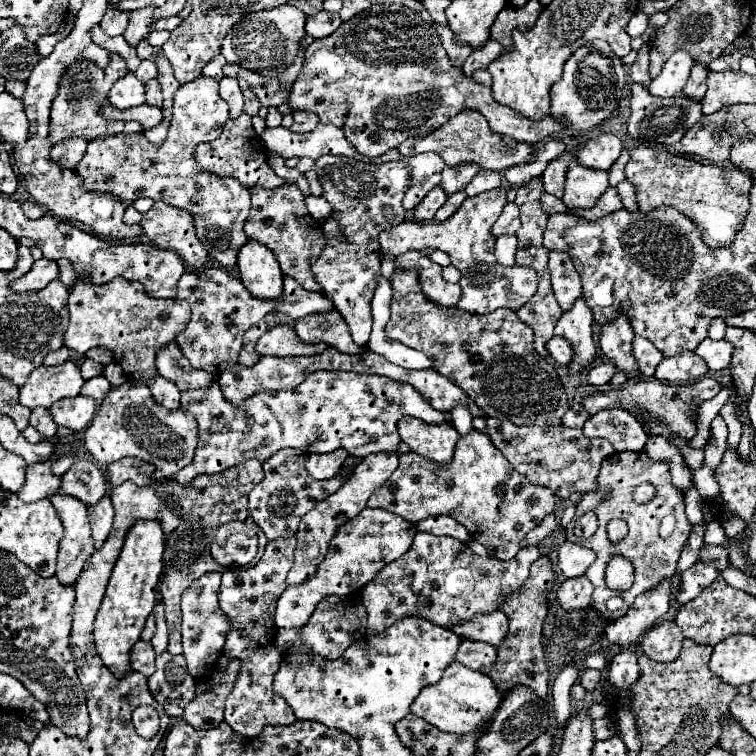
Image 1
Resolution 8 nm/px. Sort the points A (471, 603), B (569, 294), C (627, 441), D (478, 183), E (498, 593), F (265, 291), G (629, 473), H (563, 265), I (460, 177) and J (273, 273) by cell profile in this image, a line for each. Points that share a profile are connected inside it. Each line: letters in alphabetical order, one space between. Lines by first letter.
A E
B H
C
D
F J
G
I

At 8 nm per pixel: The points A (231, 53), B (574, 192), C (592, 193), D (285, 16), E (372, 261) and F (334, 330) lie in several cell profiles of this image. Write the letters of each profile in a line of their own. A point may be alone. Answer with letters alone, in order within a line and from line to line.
A D
B C
E
F

